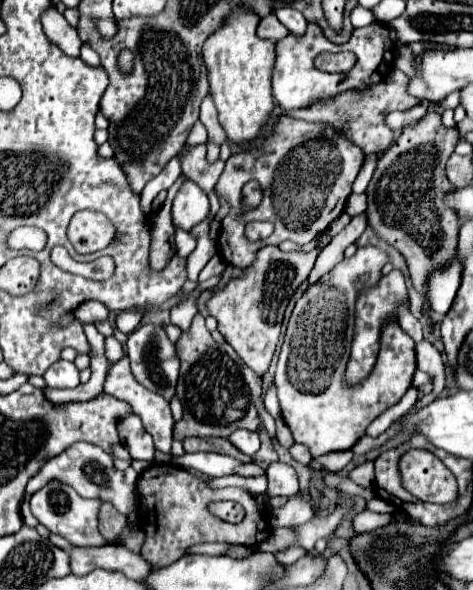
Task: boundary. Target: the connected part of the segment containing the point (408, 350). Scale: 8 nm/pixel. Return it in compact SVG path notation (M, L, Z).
M371 245L357 249L353 257L343 259L313 287L307 287L291 313L277 361L275 385L283 421L291 429L295 443L307 445L313 457L351 449L365 435L367 425L383 411L397 405L411 387L417 369L415 341L409 339L393 319L383 325L373 371L357 385L347 385L343 381L353 341L357 295L379 283L385 263L387 255L381 249Z

